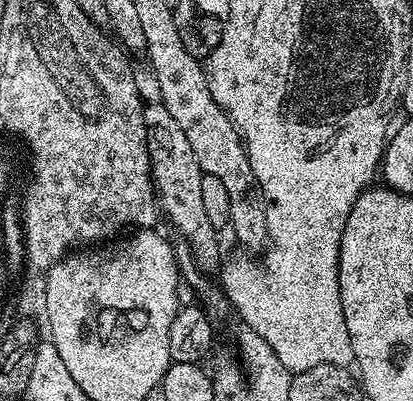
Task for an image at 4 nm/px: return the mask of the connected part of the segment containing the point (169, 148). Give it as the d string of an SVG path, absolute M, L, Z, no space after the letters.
M153 103L153 107L151 104L144 108L144 123L148 127L148 159L152 162L151 180L158 196L159 210L163 214L165 211L169 221L180 230L179 238L187 242L196 266L205 273L212 273L212 270L215 272L221 266L220 243L216 240L218 229L210 225L206 208L202 206L204 170L198 165L198 157L194 157L194 149L190 149L190 141L186 141L186 133L182 133L174 117L170 117L163 103Z

